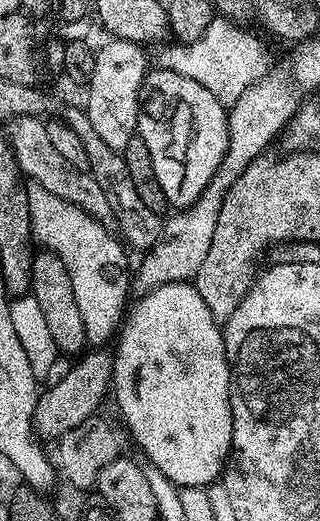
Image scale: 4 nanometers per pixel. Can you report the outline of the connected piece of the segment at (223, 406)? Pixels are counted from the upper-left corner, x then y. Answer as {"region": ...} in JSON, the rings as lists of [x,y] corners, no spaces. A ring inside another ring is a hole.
{"region":[[[170,281],[153,291],[142,294],[139,302],[132,304],[126,310],[121,321],[121,328],[114,342],[113,360],[115,372],[113,374],[113,397],[119,404],[119,413],[127,424],[133,440],[139,444],[139,449],[148,457],[150,464],[161,471],[170,481],[180,487],[197,488],[206,487],[220,480],[224,464],[231,455],[231,440],[233,439],[233,415],[231,414],[231,372],[227,366],[227,352],[223,342],[223,330],[220,322],[216,321],[213,311],[205,307],[205,299],[197,295],[194,284],[191,281]]]}

